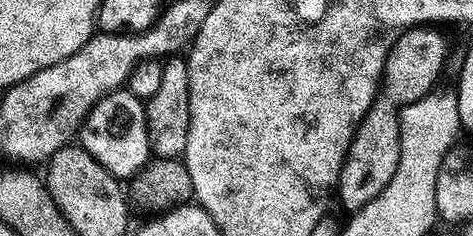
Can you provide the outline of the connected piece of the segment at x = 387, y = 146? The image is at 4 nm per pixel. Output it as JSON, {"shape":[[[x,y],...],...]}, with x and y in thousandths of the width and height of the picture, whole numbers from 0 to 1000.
{"shape":[[[907,102],[871,110],[850,136],[822,208],[799,407],[742,593],[742,627],[708,792],[708,839],[721,852],[732,898],[767,881],[767,864],[793,847],[793,831],[827,780],[827,746],[835,746],[835,712],[844,712],[848,453],[886,424],[918,377],[926,360],[924,326],[941,280],[941,161],[924,127],[930,123]]]}

